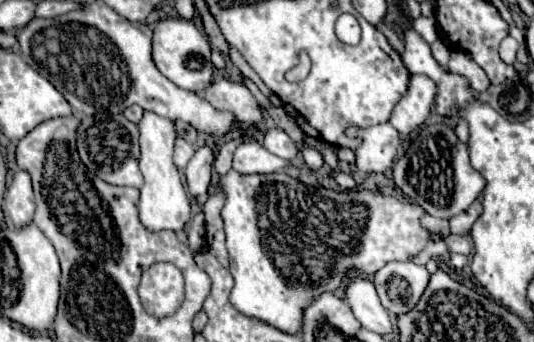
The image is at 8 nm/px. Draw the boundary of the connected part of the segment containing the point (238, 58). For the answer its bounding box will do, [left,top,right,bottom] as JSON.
[229,46,273,96]

